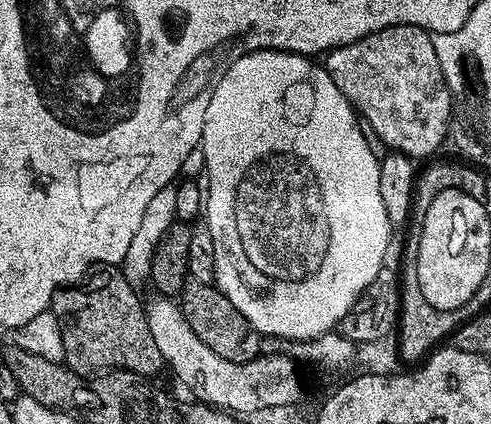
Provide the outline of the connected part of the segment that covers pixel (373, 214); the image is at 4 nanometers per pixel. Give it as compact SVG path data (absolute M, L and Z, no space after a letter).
M251 51L249 55L238 57L238 61L226 69L222 81L218 81L210 105L206 105L200 147L204 153L204 171L208 175L208 191L206 187L202 199L202 219L205 219L206 234L212 240L214 286L228 298L234 309L238 309L238 313L242 313L249 328L261 337L316 339L331 327L333 330L385 266L384 254L394 230L378 187L380 160L367 149L356 110L350 101L346 101L342 89L338 89L338 85L330 81L330 73L309 56L295 55L293 51Z

